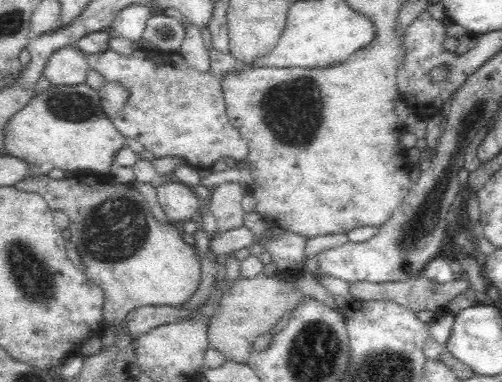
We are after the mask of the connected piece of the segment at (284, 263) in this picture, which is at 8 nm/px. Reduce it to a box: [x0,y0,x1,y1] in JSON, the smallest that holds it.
[263,231,307,275]

